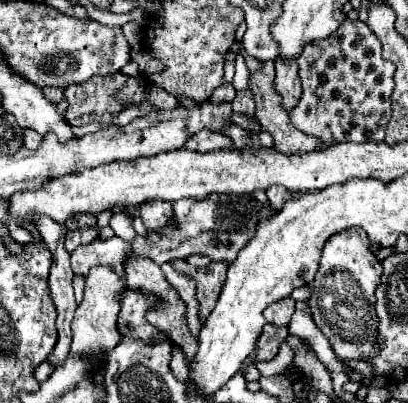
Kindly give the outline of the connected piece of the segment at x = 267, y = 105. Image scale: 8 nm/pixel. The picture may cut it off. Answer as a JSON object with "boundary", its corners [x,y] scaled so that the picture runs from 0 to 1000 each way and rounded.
{"boundary":[[[650,154],[635,179],[615,184],[610,218],[625,233],[630,298],[645,323],[654,323],[674,347],[674,372],[694,382],[713,377],[762,377],[772,367],[792,367],[792,352],[772,337],[752,337],[733,328],[703,278],[684,268],[684,233],[674,228],[674,164],[669,154]]]}

